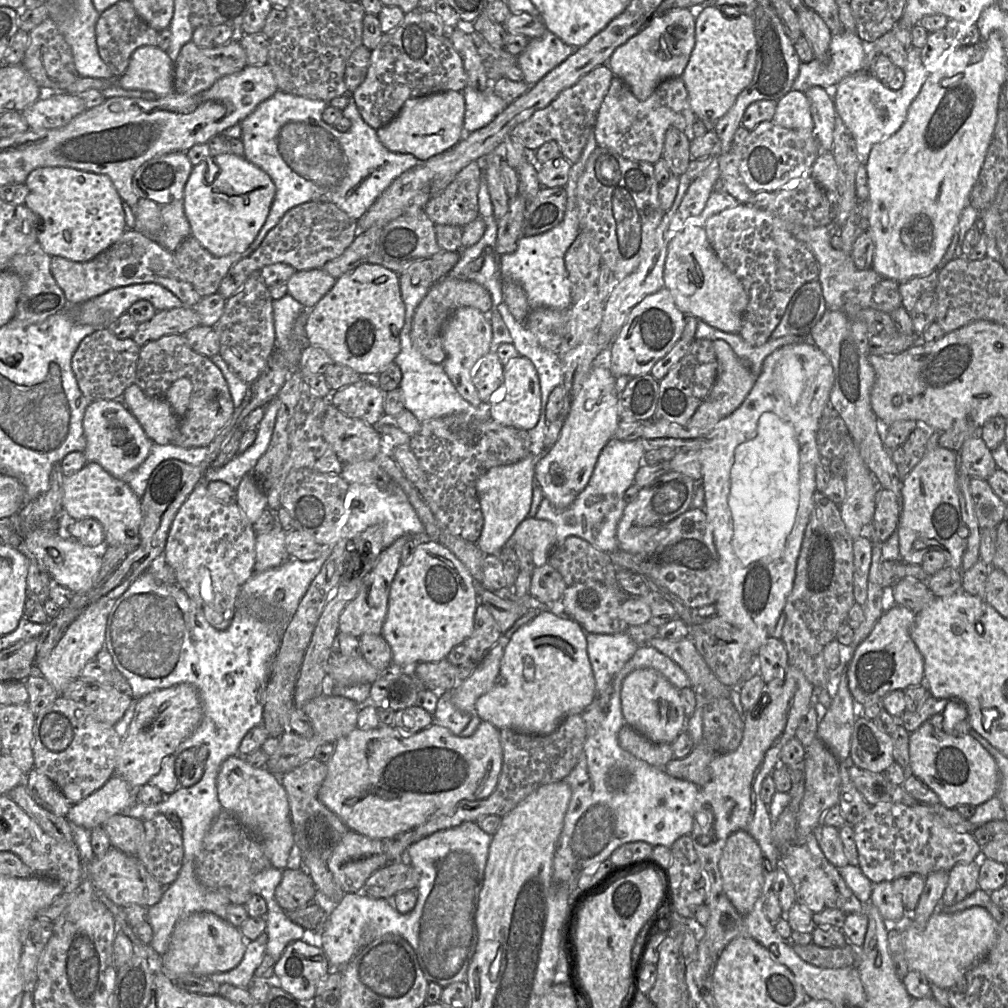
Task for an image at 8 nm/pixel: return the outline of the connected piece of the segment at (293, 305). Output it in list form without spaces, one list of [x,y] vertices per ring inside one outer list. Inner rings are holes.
[[[288,294],[281,299],[273,300],[276,348],[283,348],[288,344],[294,322],[303,311],[304,306]]]

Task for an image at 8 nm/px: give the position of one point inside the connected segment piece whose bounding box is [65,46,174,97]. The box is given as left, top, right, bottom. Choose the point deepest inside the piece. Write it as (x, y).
(150, 69)

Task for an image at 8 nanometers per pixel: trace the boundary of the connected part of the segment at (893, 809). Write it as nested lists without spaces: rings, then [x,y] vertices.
[[[889,802],[871,806],[866,817],[853,826],[854,840],[857,847],[859,868],[873,883],[893,881],[903,874],[917,873],[927,876],[932,872],[949,871],[956,864],[969,864],[982,858],[981,847],[972,833],[959,833],[947,826],[929,811],[930,805],[918,803],[915,806],[906,806]]]

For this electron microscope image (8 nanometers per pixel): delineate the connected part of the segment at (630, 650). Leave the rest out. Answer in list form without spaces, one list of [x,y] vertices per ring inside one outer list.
[[[624,629],[616,634],[587,633],[587,653],[598,694],[604,691],[616,674],[639,648]]]

